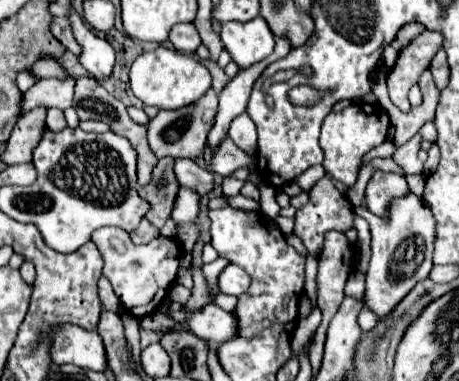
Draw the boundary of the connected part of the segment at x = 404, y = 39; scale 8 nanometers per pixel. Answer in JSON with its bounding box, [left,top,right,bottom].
[394,22,425,52]

